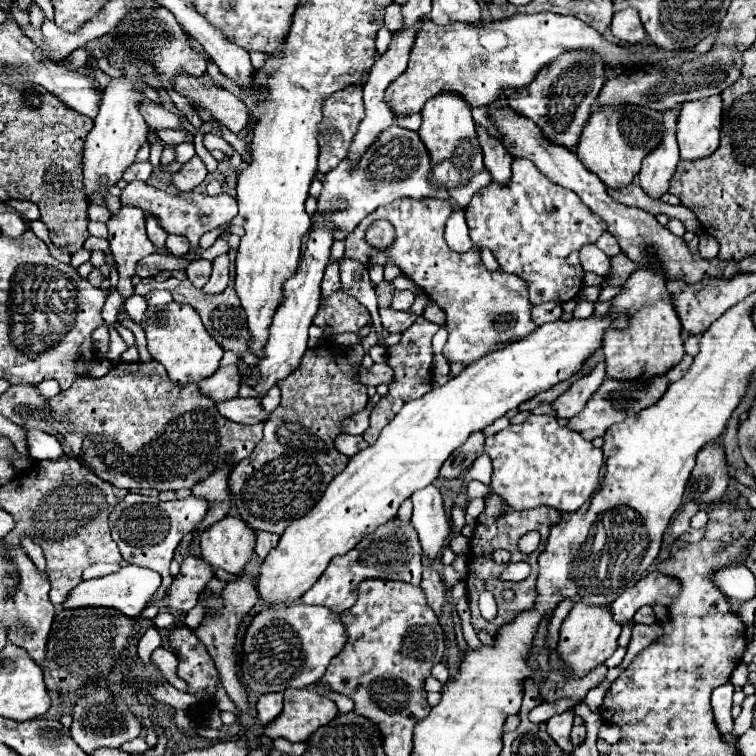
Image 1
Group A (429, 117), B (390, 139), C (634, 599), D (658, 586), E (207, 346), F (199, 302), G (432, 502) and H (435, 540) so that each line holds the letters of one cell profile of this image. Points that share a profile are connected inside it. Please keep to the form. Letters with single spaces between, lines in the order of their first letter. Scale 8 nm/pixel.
A
B
C D
E
F
G H

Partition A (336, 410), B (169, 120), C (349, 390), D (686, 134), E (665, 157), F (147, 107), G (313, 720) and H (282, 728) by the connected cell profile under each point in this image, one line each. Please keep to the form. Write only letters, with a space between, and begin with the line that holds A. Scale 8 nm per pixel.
A C
B F
D
E
G H

